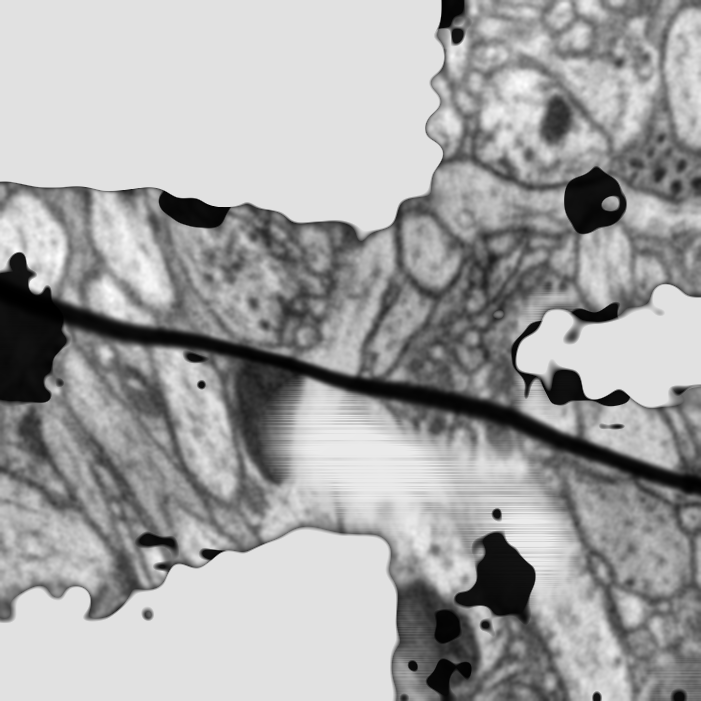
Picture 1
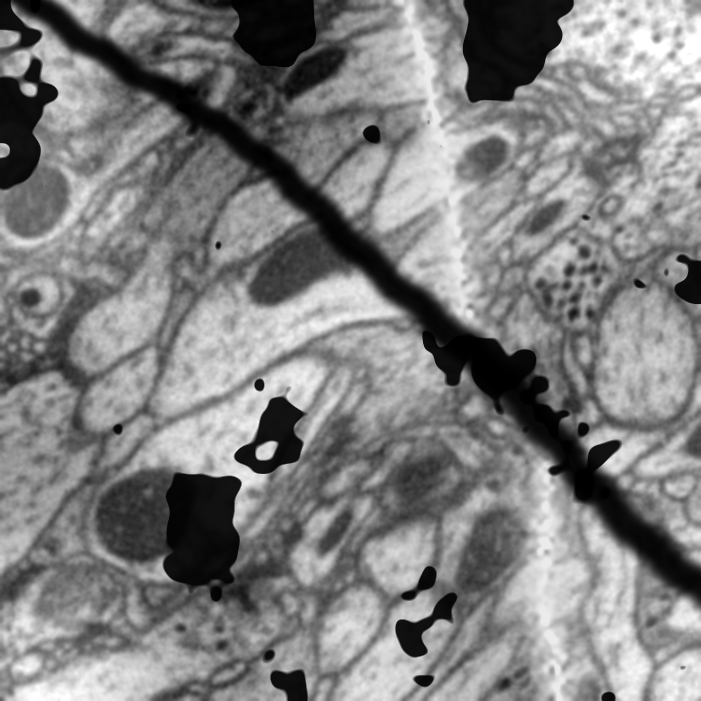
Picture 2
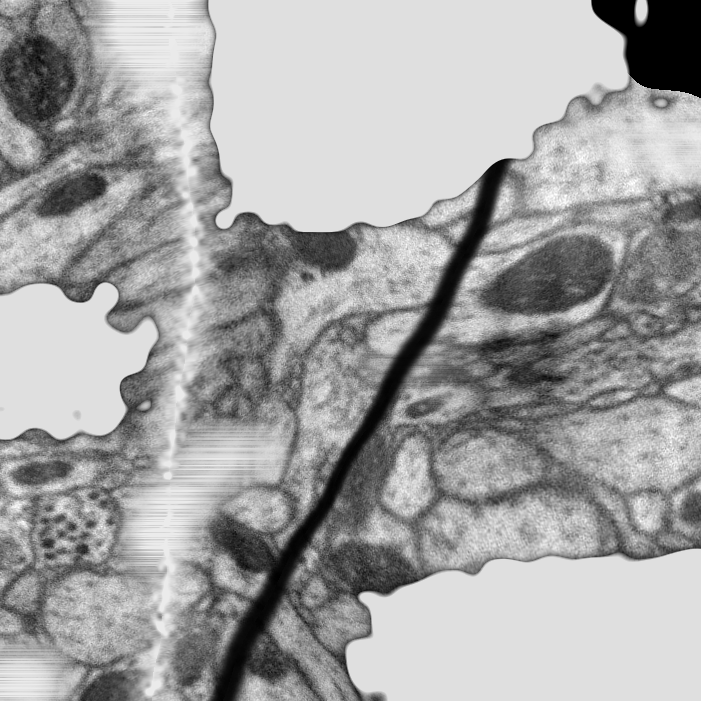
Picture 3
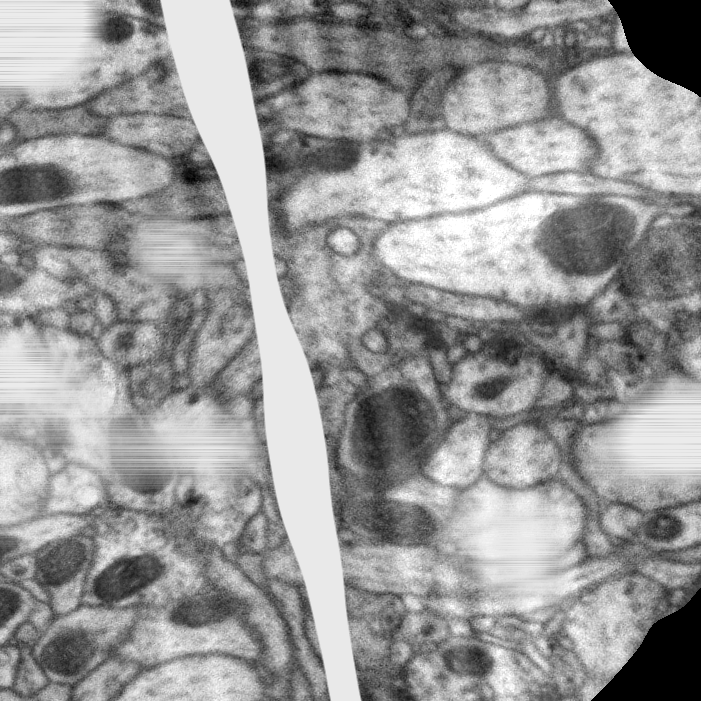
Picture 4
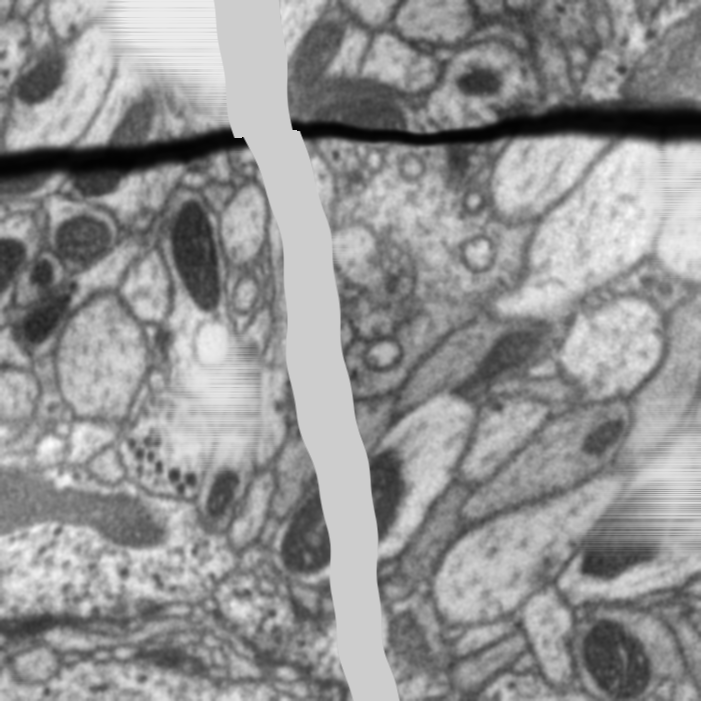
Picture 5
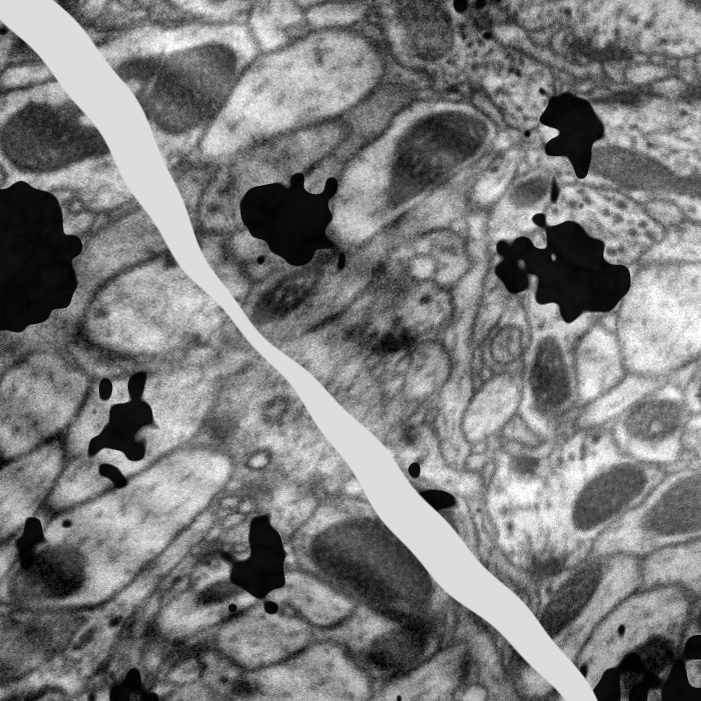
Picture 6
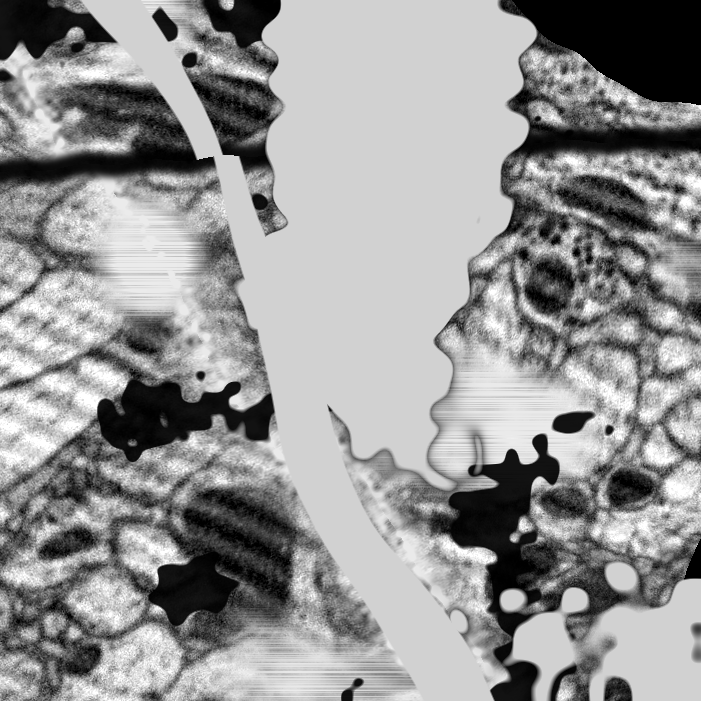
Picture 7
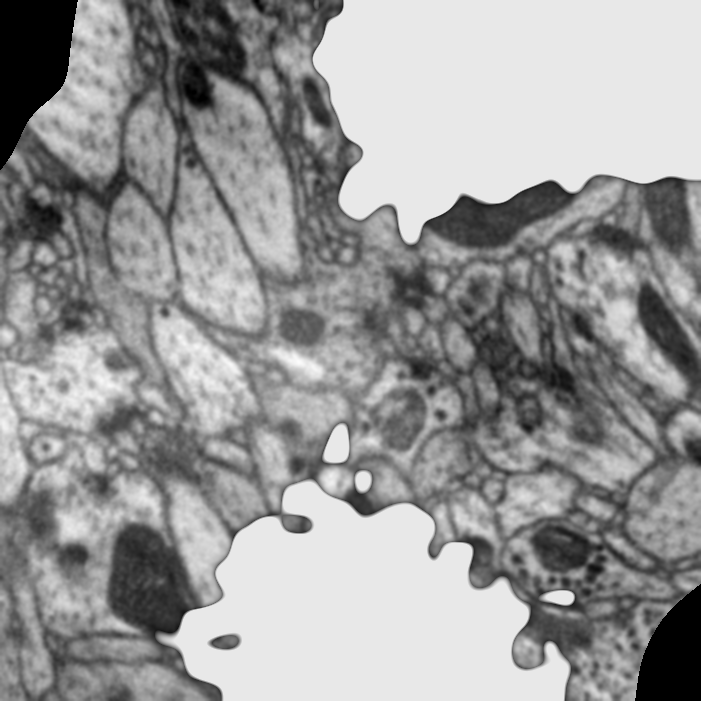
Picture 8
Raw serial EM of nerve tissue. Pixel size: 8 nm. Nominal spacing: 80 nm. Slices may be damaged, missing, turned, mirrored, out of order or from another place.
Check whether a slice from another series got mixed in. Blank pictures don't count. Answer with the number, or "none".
none

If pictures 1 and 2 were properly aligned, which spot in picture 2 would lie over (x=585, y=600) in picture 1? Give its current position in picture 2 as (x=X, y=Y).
(x=195, y=663)

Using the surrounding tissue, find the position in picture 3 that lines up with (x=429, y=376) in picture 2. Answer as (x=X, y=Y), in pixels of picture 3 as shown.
(x=326, y=426)

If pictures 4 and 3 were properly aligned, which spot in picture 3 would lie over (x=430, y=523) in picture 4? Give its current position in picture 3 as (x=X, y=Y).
(x=418, y=570)

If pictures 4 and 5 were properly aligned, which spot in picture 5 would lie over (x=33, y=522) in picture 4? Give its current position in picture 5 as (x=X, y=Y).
(x=94, y=299)

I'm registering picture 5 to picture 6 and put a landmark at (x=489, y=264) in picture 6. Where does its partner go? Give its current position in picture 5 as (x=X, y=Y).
(x=261, y=379)

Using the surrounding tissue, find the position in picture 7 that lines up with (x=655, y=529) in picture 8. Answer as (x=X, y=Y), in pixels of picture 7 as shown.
(x=584, y=388)

